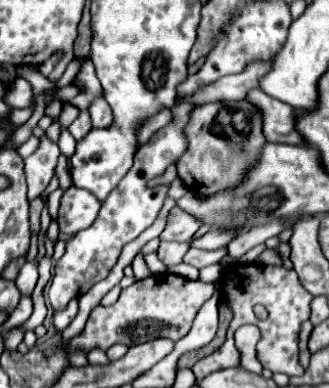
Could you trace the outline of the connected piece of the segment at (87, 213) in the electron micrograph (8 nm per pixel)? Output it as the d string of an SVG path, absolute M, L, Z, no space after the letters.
M70 186L60 202L60 212L58 212L60 232L76 234L88 228L96 220L98 210L100 210L100 200L96 200L94 194Z

